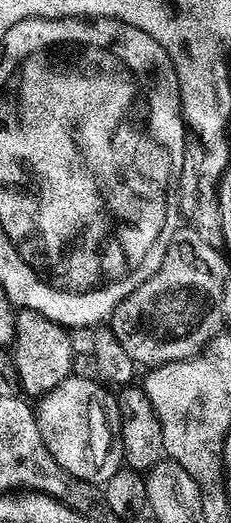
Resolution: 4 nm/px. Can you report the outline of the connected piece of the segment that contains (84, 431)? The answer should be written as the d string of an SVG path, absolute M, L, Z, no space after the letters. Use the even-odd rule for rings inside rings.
M91 378L88 384L71 384L70 379L62 380L52 392L47 392L37 404L37 419L41 438L45 438L45 446L49 446L49 454L57 458L57 462L73 478L81 478L85 482L102 486L123 464L123 443L121 442L121 426L119 425L119 401L110 396L108 389L98 379Z

